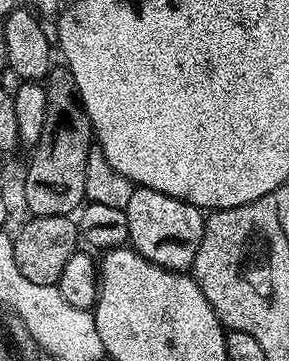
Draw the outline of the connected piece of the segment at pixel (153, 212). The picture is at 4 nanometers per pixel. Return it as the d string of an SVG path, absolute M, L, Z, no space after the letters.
M135 186L125 213L128 217L129 246L145 259L169 271L186 273L193 268L200 241L204 237L206 215L203 208L168 197L168 193L160 193L156 189Z

